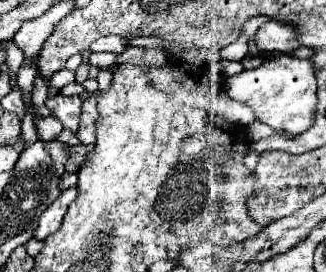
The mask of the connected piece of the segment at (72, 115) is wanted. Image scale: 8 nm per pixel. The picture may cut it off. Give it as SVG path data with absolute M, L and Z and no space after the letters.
M55 95L45 101L47 109L61 121L61 125L73 133L79 131L79 117L81 117L81 97L79 95Z

